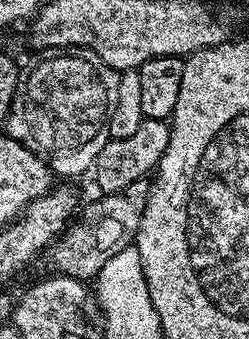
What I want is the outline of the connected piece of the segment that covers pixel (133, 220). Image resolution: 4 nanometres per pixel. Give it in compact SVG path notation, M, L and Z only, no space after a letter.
M142 179L122 192L97 195L97 200L93 204L86 205L84 213L80 212L64 229L59 239L51 245L51 271L75 280L95 281L102 266L110 262L114 253L119 248L129 247L135 241L138 226L142 222L142 214L146 210L149 187L149 181Z

